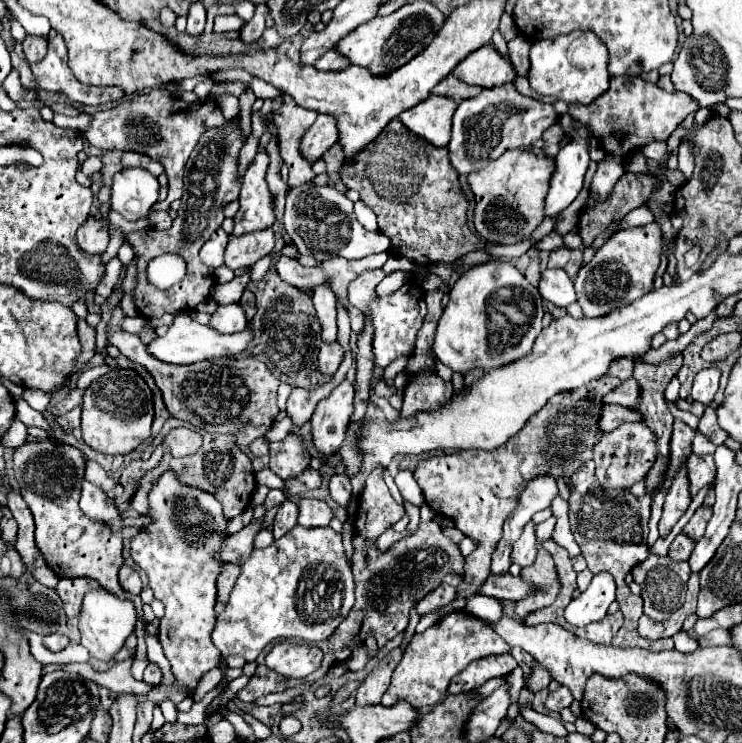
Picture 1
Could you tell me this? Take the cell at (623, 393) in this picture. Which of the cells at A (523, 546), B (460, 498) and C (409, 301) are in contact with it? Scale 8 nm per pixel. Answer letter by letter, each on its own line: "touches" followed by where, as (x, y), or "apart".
A: apart
B: touches (608, 392)
C: apart

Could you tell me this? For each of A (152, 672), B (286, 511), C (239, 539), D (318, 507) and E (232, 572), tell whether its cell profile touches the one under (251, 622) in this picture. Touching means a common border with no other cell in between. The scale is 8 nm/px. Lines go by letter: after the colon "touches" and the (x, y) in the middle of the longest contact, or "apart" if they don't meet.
A: apart
B: touches (286, 533)
C: touches (248, 557)
D: touches (312, 527)
E: touches (231, 590)

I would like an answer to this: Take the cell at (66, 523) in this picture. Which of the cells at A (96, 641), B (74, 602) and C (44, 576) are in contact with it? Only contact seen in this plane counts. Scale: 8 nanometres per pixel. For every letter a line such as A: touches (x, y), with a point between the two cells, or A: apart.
A: touches (124, 599)
B: touches (82, 577)
C: touches (48, 565)

